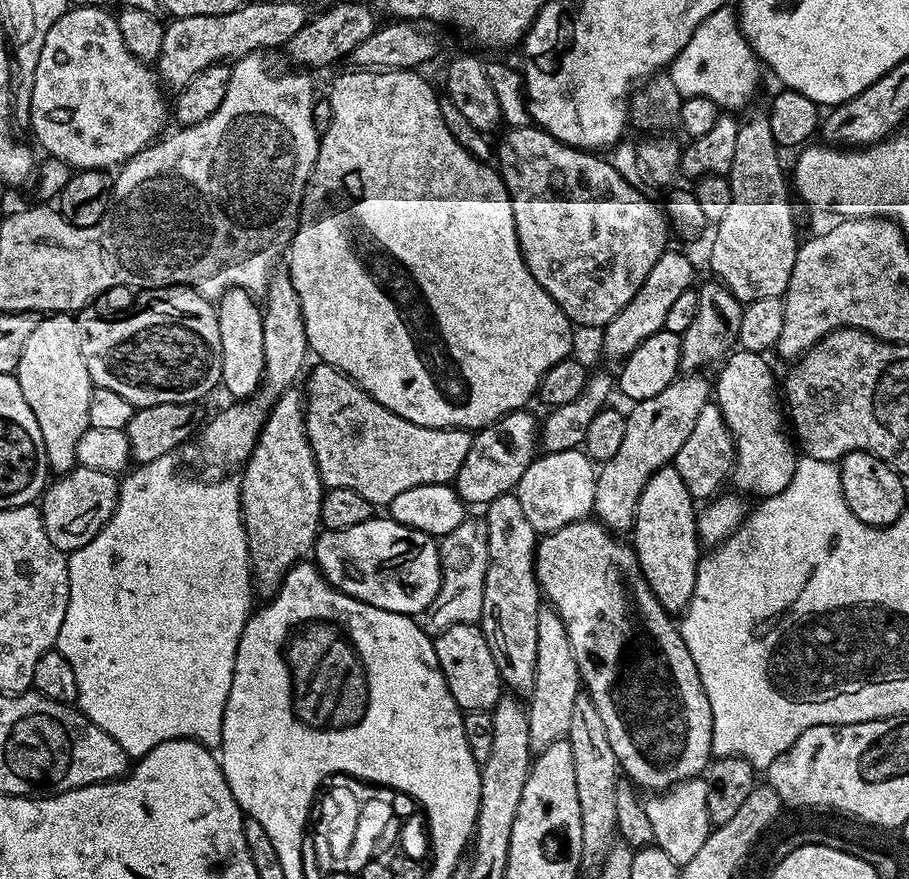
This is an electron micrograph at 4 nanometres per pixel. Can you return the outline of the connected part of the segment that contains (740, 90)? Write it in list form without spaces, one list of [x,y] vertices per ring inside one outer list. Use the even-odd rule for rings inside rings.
[[[731,7],[714,10],[690,34],[690,42],[672,59],[670,75],[680,95],[687,98],[701,96],[710,98],[722,110],[744,108],[752,100],[760,84],[762,65],[740,29],[740,18]]]

